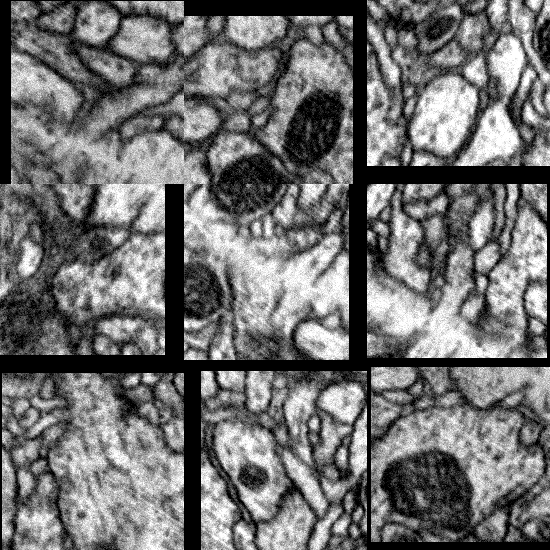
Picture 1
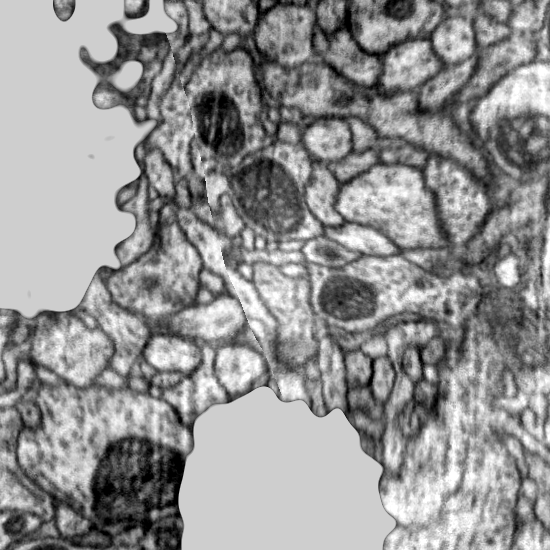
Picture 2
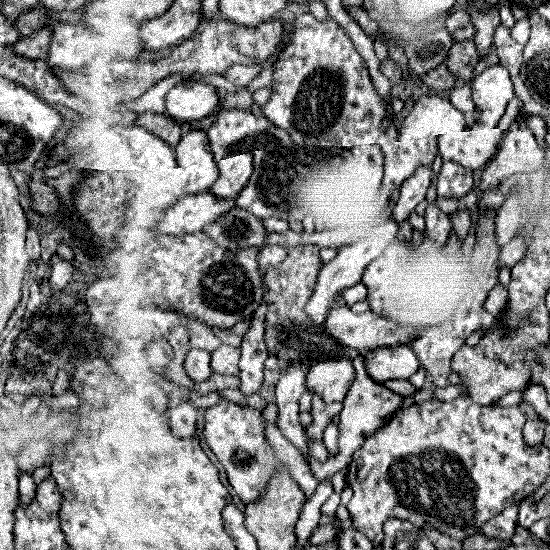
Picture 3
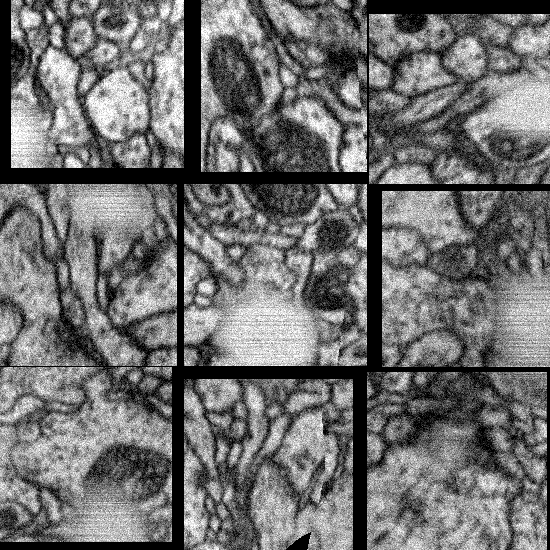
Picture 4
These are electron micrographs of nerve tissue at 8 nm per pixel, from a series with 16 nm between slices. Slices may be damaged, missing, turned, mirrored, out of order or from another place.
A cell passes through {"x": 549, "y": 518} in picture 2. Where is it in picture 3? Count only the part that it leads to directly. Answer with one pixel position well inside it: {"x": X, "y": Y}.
{"x": 27, "y": 487}

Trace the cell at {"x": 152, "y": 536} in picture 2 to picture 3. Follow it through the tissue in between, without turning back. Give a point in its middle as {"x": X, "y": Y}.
{"x": 405, "y": 545}

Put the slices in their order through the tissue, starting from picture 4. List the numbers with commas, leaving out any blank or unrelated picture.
4, 3, 1, 2

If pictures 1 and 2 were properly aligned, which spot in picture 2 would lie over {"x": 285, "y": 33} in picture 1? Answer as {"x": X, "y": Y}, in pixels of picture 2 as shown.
{"x": 257, "y": 46}

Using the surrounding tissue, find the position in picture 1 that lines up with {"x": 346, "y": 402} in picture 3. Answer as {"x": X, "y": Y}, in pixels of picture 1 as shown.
{"x": 356, "y": 425}

